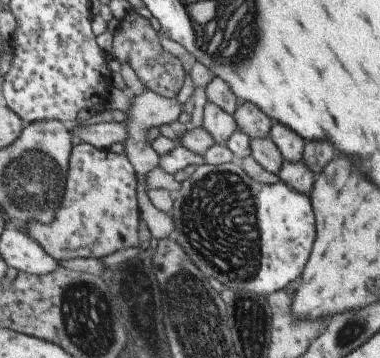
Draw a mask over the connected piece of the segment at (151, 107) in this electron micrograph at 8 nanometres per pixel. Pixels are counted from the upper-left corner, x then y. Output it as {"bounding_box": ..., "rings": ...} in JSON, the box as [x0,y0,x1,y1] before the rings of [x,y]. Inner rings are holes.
{"bounding_box":[123,89,182,186],"rings":[[[145,89],[141,95],[133,97],[132,107],[125,113],[127,119],[123,122],[128,132],[128,137],[123,145],[125,155],[132,162],[132,165],[136,167],[138,181],[141,186],[145,184],[149,171],[153,171],[160,165],[161,156],[153,149],[153,145],[149,141],[149,131],[153,127],[159,128],[161,125],[178,121],[177,119],[180,119],[182,111],[182,104],[176,98],[165,98],[148,89]]]}

